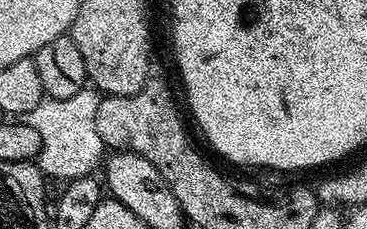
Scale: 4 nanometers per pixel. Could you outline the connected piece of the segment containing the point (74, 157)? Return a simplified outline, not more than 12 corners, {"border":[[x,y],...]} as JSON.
{"border":[[99,93],[43,99],[28,113],[36,163],[51,181],[103,163]]}

